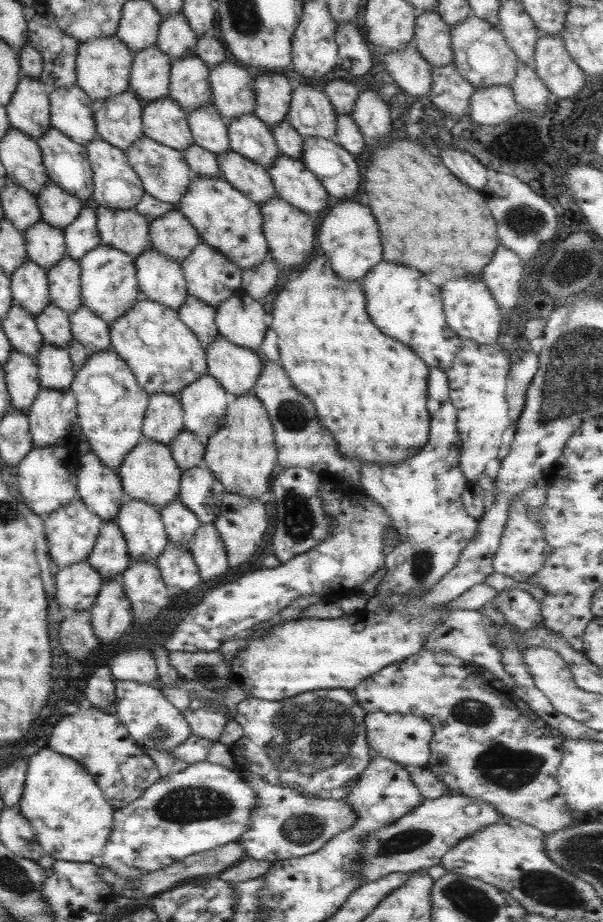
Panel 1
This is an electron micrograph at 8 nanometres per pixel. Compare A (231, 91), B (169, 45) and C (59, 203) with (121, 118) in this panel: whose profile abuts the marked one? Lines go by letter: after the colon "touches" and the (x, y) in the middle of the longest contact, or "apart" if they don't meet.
A: apart
B: apart
C: apart

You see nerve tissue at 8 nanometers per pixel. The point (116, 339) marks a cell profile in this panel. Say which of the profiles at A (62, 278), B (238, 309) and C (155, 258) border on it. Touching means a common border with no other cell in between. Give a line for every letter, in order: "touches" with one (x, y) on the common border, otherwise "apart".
A: apart
B: apart
C: touches (158, 303)

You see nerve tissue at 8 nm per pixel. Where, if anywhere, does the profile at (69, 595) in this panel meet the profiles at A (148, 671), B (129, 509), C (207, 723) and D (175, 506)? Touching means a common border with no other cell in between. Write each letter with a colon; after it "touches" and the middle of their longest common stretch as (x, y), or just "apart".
A: apart
B: apart
C: apart
D: apart

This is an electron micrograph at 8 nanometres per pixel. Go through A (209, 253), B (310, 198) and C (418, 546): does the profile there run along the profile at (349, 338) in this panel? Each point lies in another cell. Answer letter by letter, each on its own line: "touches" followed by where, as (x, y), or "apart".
A: apart
B: apart
C: touches (407, 456)

